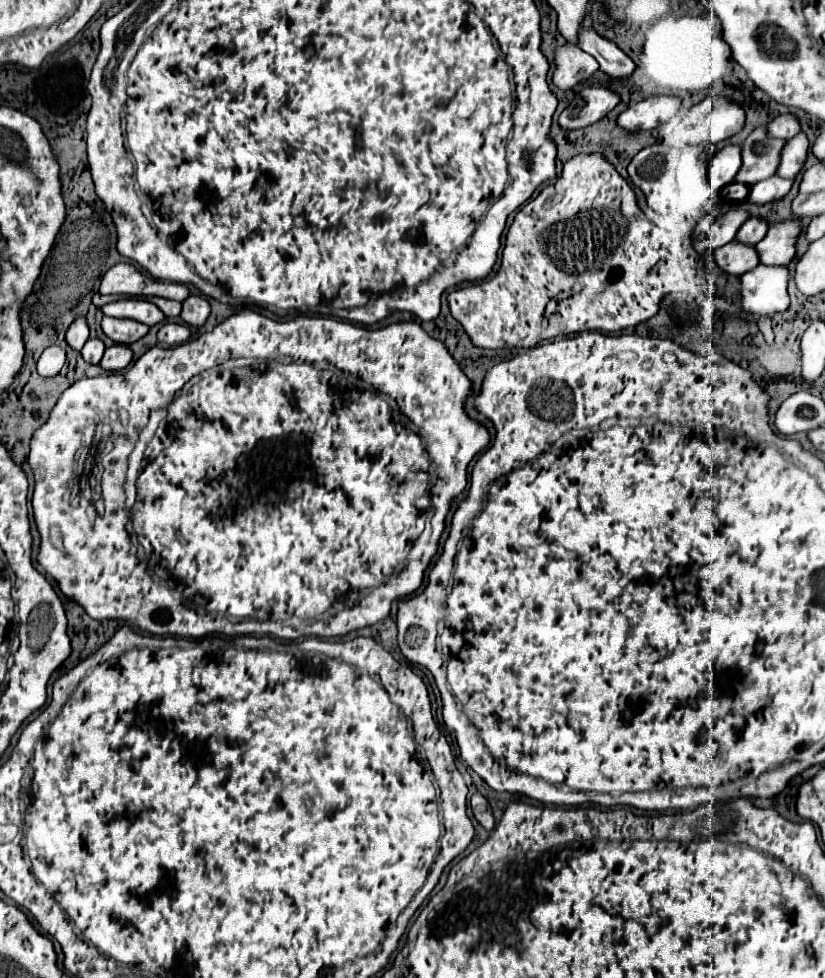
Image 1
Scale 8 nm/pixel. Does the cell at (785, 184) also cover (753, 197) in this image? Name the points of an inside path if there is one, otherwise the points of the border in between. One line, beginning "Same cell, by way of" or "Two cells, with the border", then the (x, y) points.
Same cell, by way of (770, 186)

